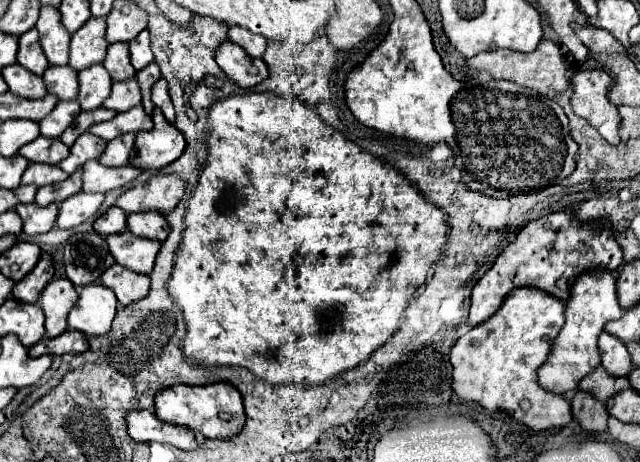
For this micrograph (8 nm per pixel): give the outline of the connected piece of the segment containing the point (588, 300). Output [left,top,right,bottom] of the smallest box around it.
[538,271,622,395]

